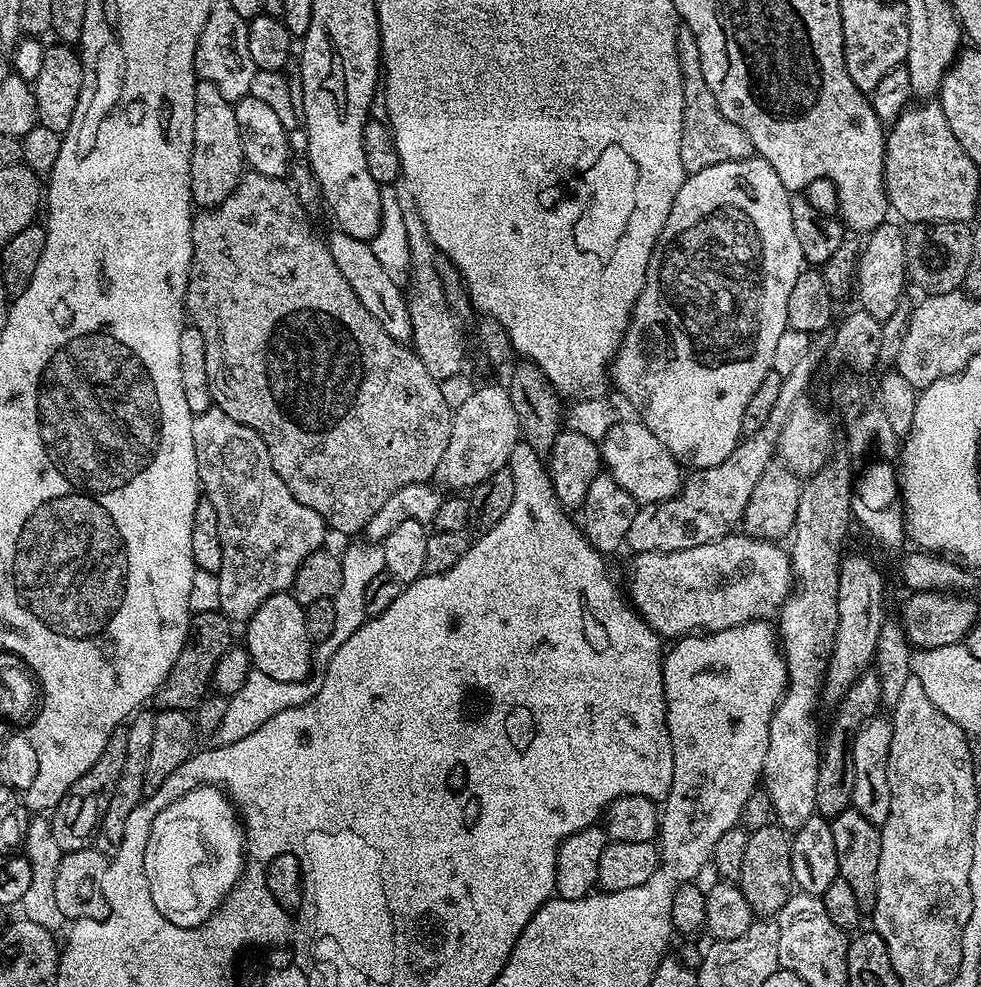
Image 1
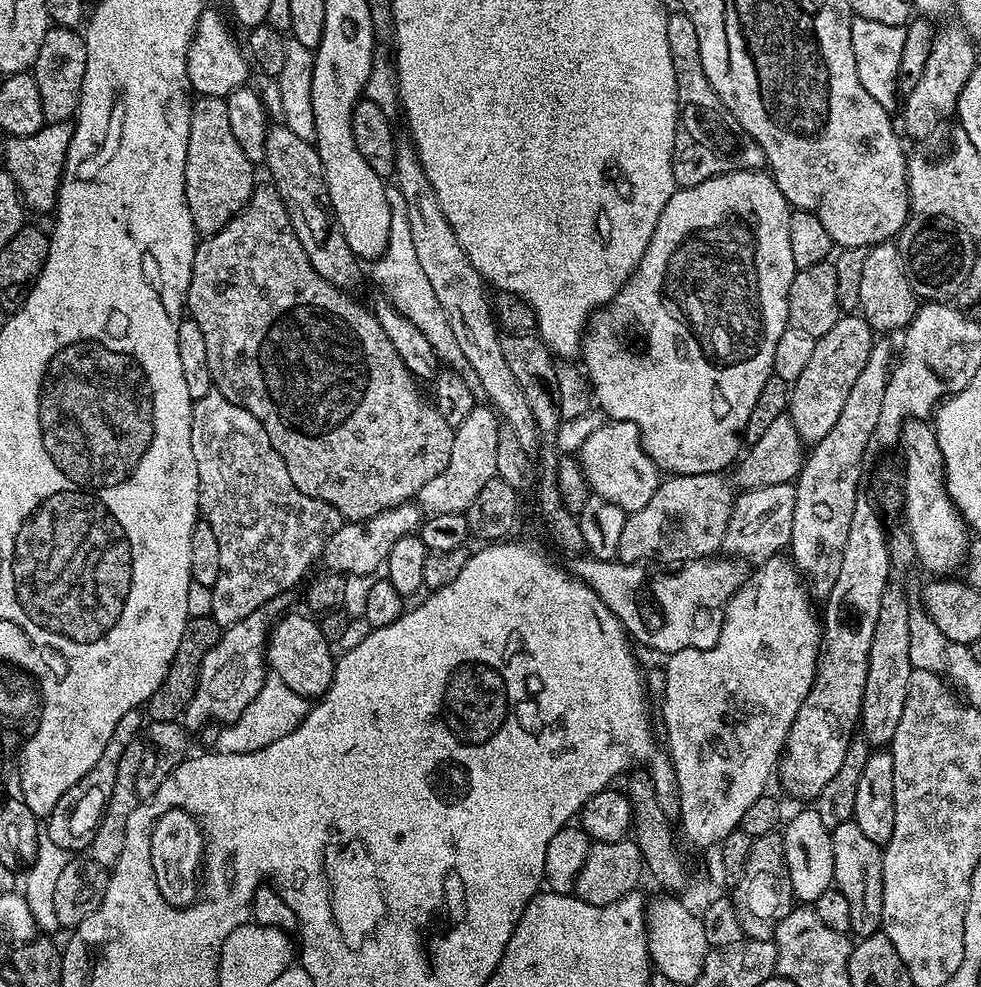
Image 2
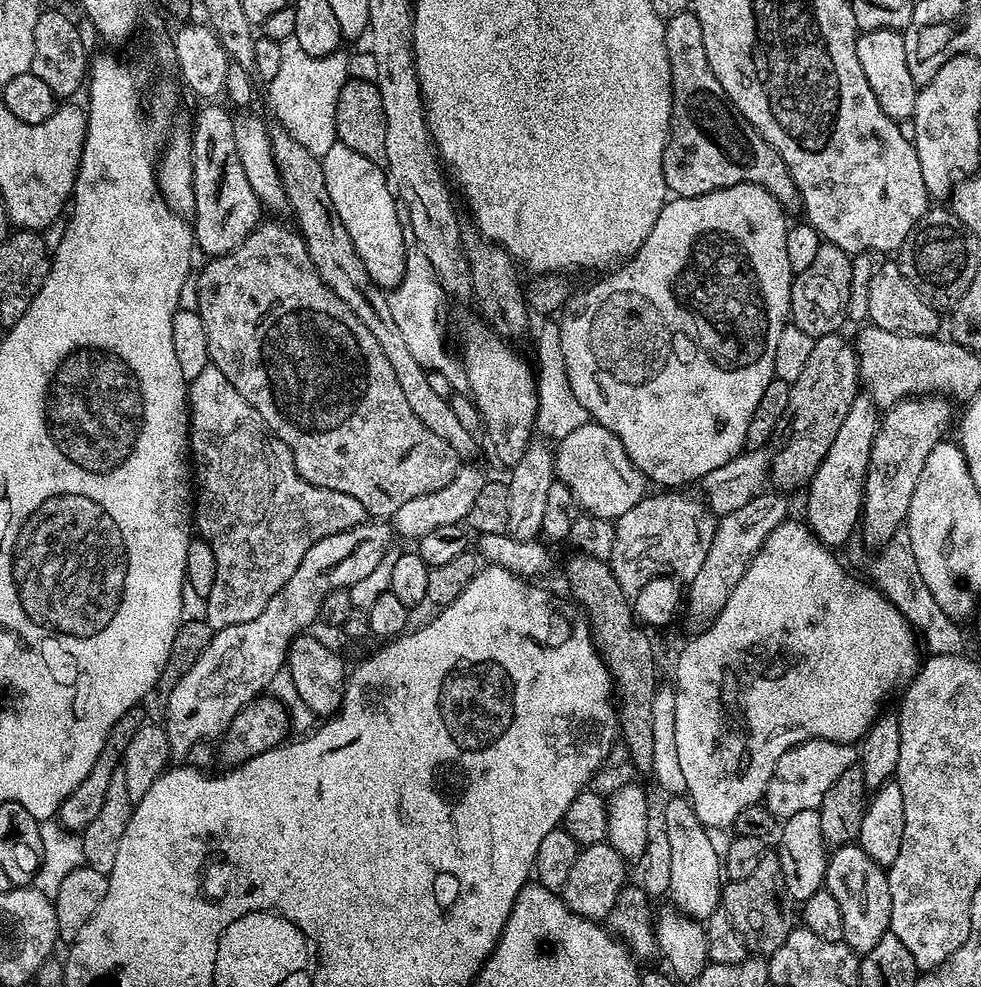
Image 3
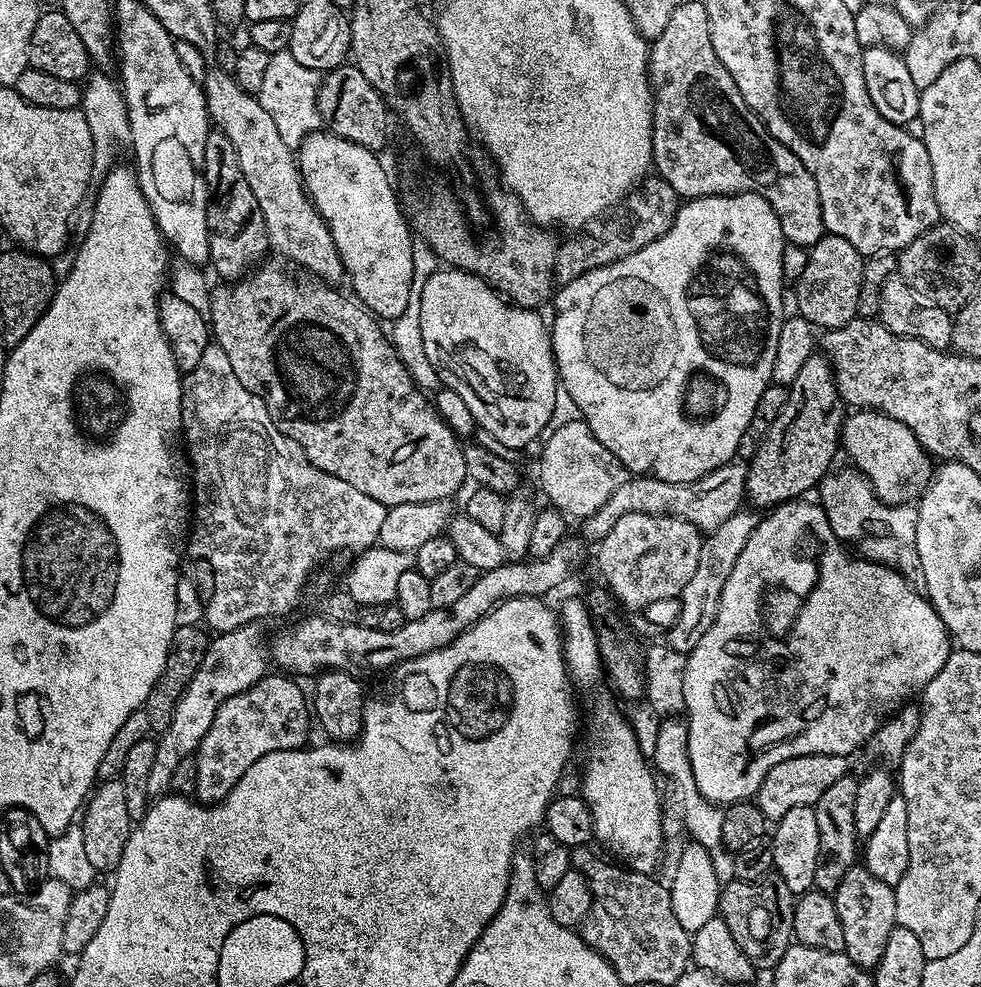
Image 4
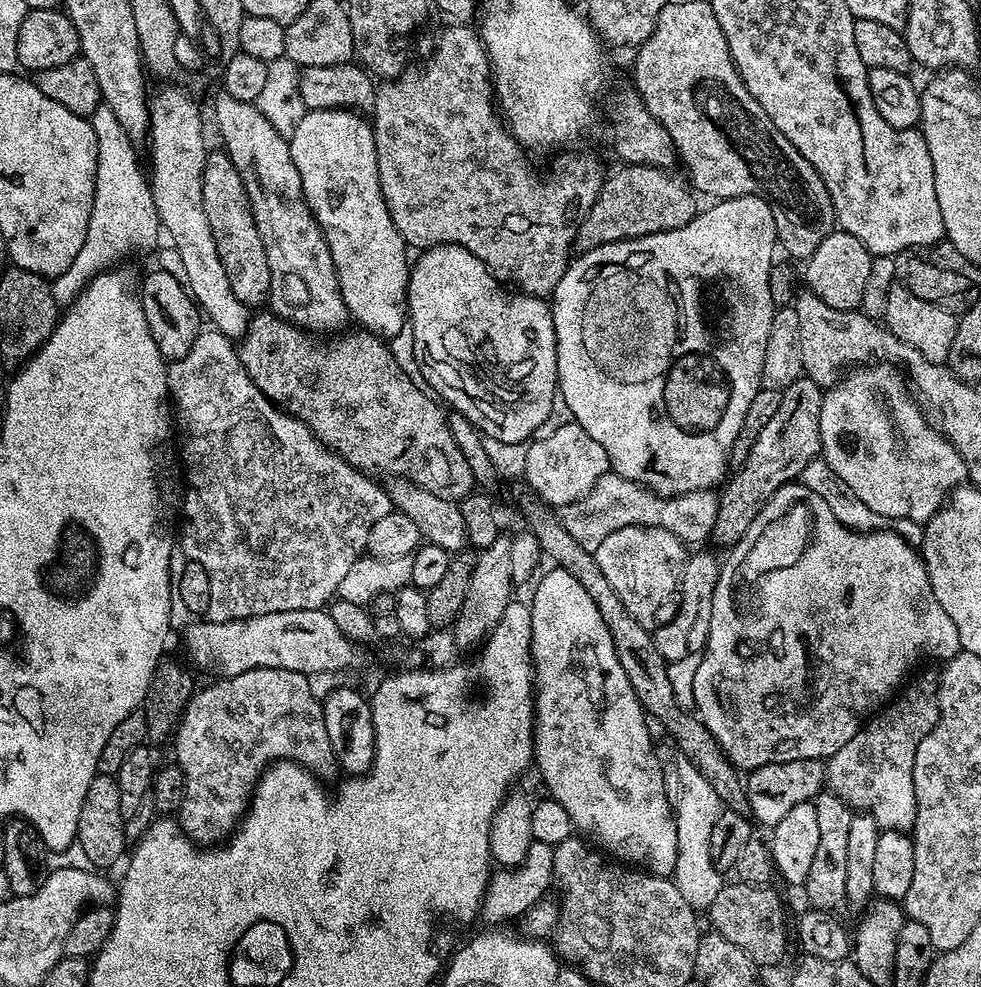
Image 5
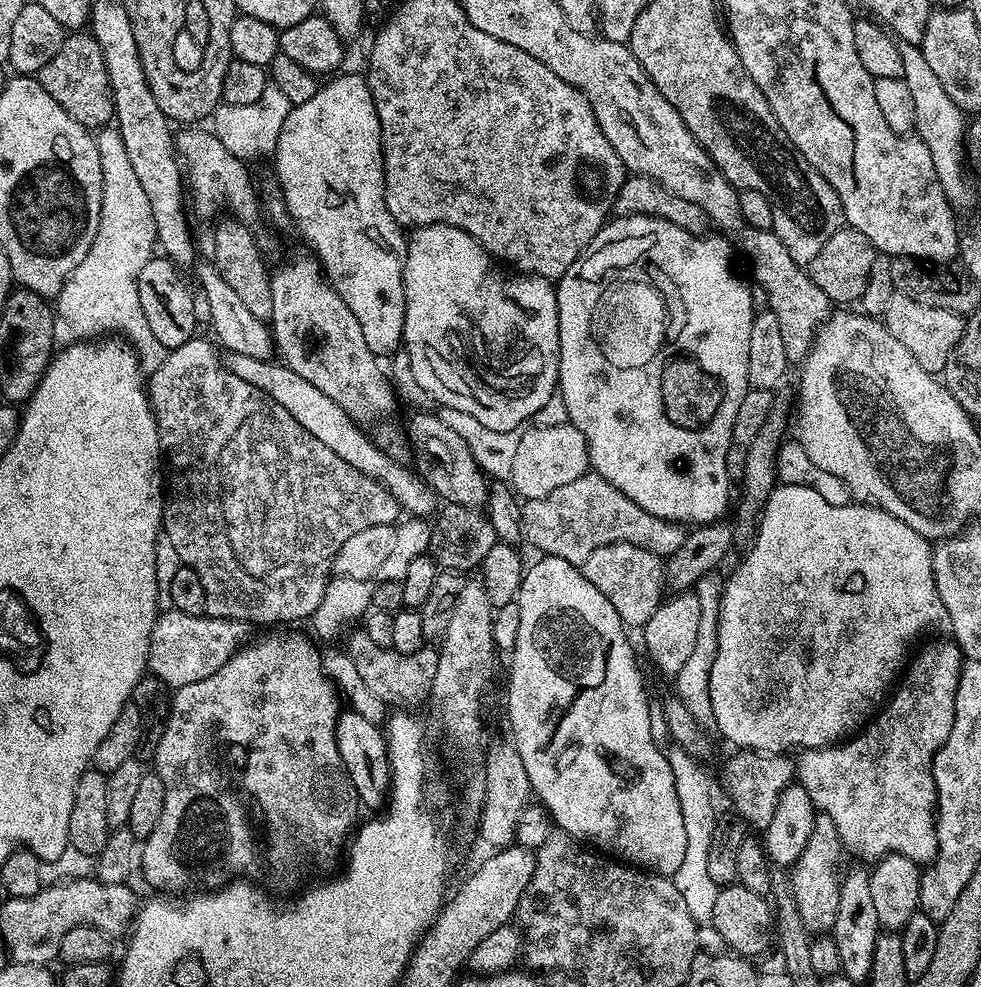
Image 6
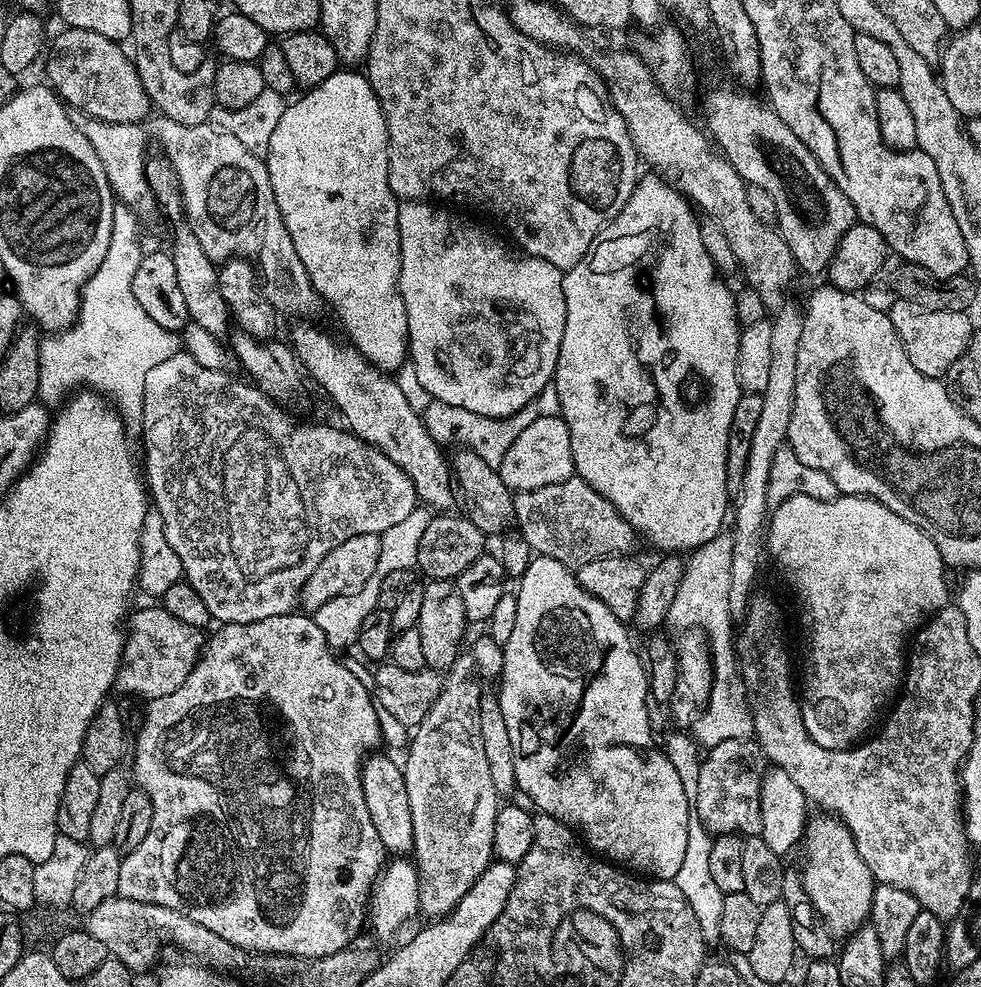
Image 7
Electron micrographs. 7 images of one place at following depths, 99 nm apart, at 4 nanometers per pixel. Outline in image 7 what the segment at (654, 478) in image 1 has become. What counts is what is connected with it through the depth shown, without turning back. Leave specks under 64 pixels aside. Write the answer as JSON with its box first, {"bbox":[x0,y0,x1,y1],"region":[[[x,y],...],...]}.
{"bbox":[498,416,576,493],"region":[[[542,416],[536,422],[527,426],[526,430],[522,431],[522,434],[518,435],[518,438],[506,450],[498,471],[502,482],[506,482],[506,486],[511,488],[513,493],[538,490],[542,486],[554,486],[570,479],[574,475],[576,467],[574,466],[574,454],[570,450],[570,430],[566,426],[564,419],[560,416]]]}

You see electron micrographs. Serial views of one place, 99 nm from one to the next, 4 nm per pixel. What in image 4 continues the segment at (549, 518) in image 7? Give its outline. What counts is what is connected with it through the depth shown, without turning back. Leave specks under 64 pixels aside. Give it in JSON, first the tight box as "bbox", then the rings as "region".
{"bbox":[583,462,748,542],"region":[[[744,462],[723,464],[718,466],[718,470],[710,470],[710,474],[694,482],[662,482],[656,476],[633,475],[621,480],[618,490],[594,514],[583,517],[583,535],[589,541],[592,539],[592,542],[599,542],[606,538],[606,534],[610,534],[610,530],[614,530],[614,522],[618,522],[622,514],[635,512],[677,516],[693,524],[702,534],[713,532],[718,530],[718,526],[722,526],[722,522],[734,518],[734,514],[745,507],[747,477],[748,466]]]}

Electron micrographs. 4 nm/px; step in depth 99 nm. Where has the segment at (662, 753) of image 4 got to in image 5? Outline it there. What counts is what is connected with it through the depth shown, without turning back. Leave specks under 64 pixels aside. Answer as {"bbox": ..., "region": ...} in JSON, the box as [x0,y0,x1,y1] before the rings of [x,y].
{"bbox":[670,758,724,912],"region":[[[685,758],[678,760],[676,774],[678,776],[679,788],[676,790],[675,788],[673,789],[670,798],[670,807],[675,818],[675,833],[678,836],[678,858],[675,862],[675,870],[672,878],[678,886],[679,894],[686,900],[687,904],[697,912],[704,912],[713,904],[714,899],[718,896],[718,890],[723,888],[724,885],[723,875],[713,866],[709,850],[710,833],[714,828],[714,823],[720,817],[722,805],[710,782],[704,778],[695,765]]]}

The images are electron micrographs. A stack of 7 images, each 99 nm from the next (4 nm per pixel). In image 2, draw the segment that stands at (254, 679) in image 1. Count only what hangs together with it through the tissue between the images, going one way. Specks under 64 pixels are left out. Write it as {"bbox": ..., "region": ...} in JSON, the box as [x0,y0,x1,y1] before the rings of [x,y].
{"bbox":[215,673,310,754],"region":[[[269,673],[261,690],[246,710],[232,724],[221,727],[215,751],[228,754],[253,753],[297,728],[304,721],[310,704],[307,697],[294,693],[276,673]]]}

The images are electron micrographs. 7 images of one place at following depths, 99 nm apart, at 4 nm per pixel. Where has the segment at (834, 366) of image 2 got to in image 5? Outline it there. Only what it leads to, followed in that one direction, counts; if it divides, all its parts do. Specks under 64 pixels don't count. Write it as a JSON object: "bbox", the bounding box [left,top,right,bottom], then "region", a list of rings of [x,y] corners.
{"bbox":[712,378,824,546],"region":[[[801,378],[780,393],[778,410],[758,434],[746,462],[727,477],[724,492],[719,493],[718,522],[714,524],[712,540],[731,546],[750,530],[750,522],[774,498],[782,486],[799,481],[802,470],[820,456],[820,415],[824,392],[813,380]]]}

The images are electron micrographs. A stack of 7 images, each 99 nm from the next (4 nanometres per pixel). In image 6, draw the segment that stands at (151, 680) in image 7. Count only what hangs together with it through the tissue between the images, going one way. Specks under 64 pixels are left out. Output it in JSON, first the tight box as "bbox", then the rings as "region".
{"bbox":[148,607,249,689],"region":[[[169,607],[167,611],[161,611],[156,617],[152,645],[148,651],[148,672],[167,684],[169,689],[190,686],[190,682],[210,678],[210,674],[214,674],[214,670],[222,670],[228,659],[249,639],[249,625],[245,621],[207,614],[195,616],[174,607]]]}

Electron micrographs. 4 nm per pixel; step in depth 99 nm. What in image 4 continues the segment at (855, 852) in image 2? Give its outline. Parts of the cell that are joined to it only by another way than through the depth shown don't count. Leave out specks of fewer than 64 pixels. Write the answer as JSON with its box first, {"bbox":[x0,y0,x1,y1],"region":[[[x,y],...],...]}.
{"bbox":[834,866,897,969],"region":[[[853,866],[846,870],[842,882],[838,882],[834,893],[838,918],[842,921],[842,935],[846,938],[844,953],[859,968],[875,969],[876,964],[886,951],[886,941],[897,928],[896,890],[886,882],[881,882],[863,866]]]}

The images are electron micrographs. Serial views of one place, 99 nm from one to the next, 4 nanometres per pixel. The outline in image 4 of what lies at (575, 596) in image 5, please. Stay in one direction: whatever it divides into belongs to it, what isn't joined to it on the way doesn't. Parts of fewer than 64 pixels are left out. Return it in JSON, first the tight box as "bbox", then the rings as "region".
{"bbox":[558,598,664,873],"region":[[[580,598],[566,601],[558,608],[558,615],[564,637],[564,665],[568,667],[568,675],[579,695],[581,692],[588,696],[584,704],[582,700],[589,748],[589,760],[584,764],[582,795],[594,818],[595,839],[601,840],[617,856],[613,857],[633,872],[655,873],[660,847],[664,844],[664,828],[660,825],[662,792],[660,796],[656,789],[657,773],[649,757],[644,757],[635,730],[616,709],[617,701],[600,660],[598,628],[585,601]]]}

